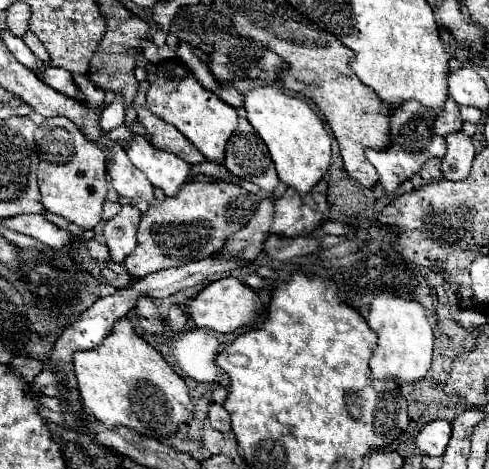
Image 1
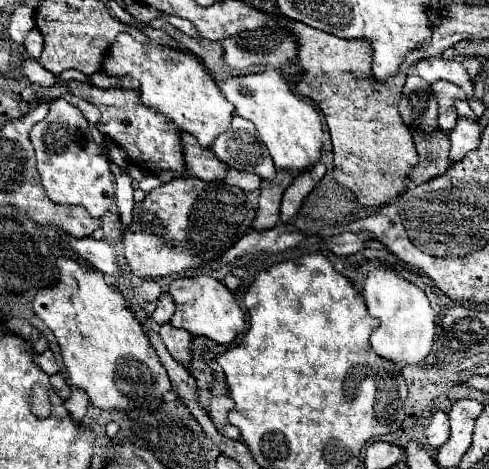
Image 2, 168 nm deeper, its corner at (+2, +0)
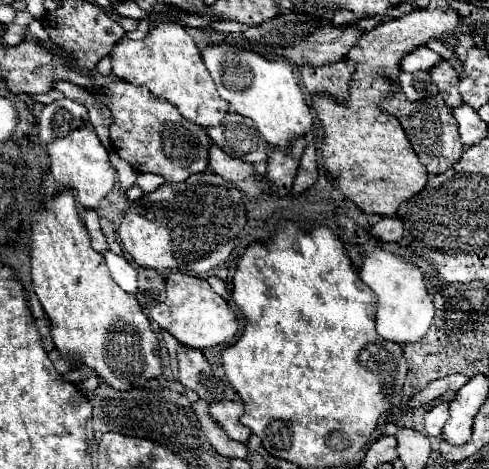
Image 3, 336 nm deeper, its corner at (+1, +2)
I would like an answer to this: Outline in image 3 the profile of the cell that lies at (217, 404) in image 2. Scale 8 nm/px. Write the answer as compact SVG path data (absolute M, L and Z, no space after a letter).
M214 402L210 404L210 416L220 424L220 428L236 442L248 442L252 430L240 424L240 416L244 414L242 402Z

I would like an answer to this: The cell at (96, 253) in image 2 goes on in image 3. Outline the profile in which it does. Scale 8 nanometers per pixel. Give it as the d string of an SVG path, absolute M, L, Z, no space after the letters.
M104 252L104 260L106 260L106 266L108 266L114 282L120 284L126 292L136 294L138 292L136 268L124 256L118 256L114 252Z

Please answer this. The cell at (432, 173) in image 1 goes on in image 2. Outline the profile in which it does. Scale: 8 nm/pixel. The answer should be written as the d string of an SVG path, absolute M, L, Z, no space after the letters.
M437 130L433 138L425 138L423 134L415 134L415 148L419 152L419 164L411 168L407 174L415 184L423 184L431 178L441 176L451 164L449 154L449 132Z

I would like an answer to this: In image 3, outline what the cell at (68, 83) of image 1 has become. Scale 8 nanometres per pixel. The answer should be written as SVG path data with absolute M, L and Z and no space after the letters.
M124 80L110 82L106 86L106 94L98 96L98 100L102 100L102 104L106 104L106 108L114 116L114 124L110 126L110 140L112 140L114 150L118 152L120 158L130 162L138 172L160 174L160 176L164 176L166 182L184 182L188 176L208 170L208 150L212 146L212 140L206 134L206 128L196 126L196 124L188 122L186 118L182 118L178 108L174 104L170 104L168 100L150 94L150 90L146 86L134 86Z

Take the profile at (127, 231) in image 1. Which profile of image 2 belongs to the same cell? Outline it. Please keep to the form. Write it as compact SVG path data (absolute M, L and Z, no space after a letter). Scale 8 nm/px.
M111 164L113 174L115 174L115 202L119 208L119 216L121 216L121 232L125 232L131 226L131 218L133 218L133 180L131 176L123 174L119 166Z

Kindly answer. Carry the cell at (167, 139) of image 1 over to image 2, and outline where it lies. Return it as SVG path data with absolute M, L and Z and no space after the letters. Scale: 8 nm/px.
M181 134L181 146L183 146L183 160L185 160L185 170L201 180L223 180L227 166L217 160L217 156L201 148L197 140L191 134Z

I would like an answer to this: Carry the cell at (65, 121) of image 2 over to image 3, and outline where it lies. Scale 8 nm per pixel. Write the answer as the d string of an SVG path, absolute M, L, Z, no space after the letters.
M62 98L44 106L40 114L38 138L46 146L46 152L50 156L50 168L60 188L70 188L84 208L96 208L100 200L112 190L116 170L108 160L106 148L96 136L96 130L88 118L88 110L70 98Z

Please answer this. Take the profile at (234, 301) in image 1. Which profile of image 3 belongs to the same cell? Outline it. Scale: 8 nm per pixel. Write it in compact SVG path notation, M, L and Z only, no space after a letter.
M172 272L166 278L166 300L150 310L150 318L168 330L180 344L188 348L212 348L218 344L230 344L238 332L234 310L224 298L220 298L204 278L192 274Z

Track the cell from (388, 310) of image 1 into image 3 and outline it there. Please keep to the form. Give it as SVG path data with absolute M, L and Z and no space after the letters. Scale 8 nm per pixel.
M376 248L366 256L360 268L360 278L368 288L374 290L378 298L376 330L384 340L394 340L396 344L410 344L418 342L428 332L434 318L434 304L426 292L424 274L410 258Z

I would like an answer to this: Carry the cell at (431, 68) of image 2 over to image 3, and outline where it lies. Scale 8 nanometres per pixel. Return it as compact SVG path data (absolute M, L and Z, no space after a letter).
M418 46L414 48L414 52L408 52L402 62L400 62L400 70L404 72L416 72L416 70L430 70L434 64L438 64L440 56L432 50L428 50L426 46Z

